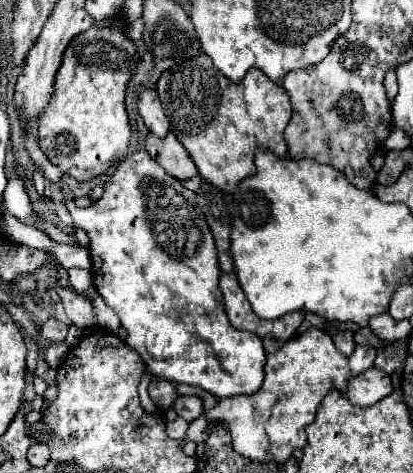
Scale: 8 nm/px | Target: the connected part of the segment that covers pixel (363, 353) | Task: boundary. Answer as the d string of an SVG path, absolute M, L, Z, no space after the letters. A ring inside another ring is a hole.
M357 344L355 352L349 356L349 366L353 374L361 374L363 370L369 370L373 366L373 360L377 356L377 350L373 346Z

